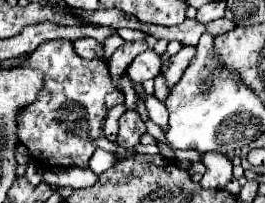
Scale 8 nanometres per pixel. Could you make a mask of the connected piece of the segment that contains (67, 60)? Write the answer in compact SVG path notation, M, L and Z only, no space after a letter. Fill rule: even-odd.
M58 39L42 43L34 53L30 53L30 59L24 65L40 69L46 77L42 97L18 115L20 143L28 147L34 161L44 167L88 167L88 159L98 147L120 155L118 143L108 141L102 131L106 113L114 105L124 103L124 95L112 85L105 61L86 61L76 55L72 41Z

